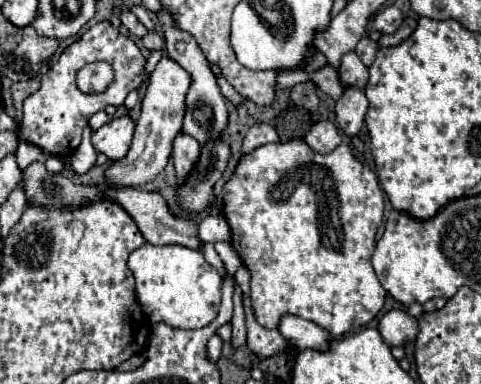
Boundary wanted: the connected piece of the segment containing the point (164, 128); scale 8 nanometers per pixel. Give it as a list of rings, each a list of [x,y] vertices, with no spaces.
[[[162,57],[156,65],[156,69],[150,73],[148,87],[142,99],[140,117],[136,121],[134,129],[134,141],[128,151],[128,155],[120,161],[114,161],[110,169],[106,169],[106,179],[116,185],[142,185],[152,181],[168,163],[168,157],[172,153],[172,139],[182,129],[182,117],[184,117],[184,95],[188,91],[190,75],[174,63],[170,57]]]

